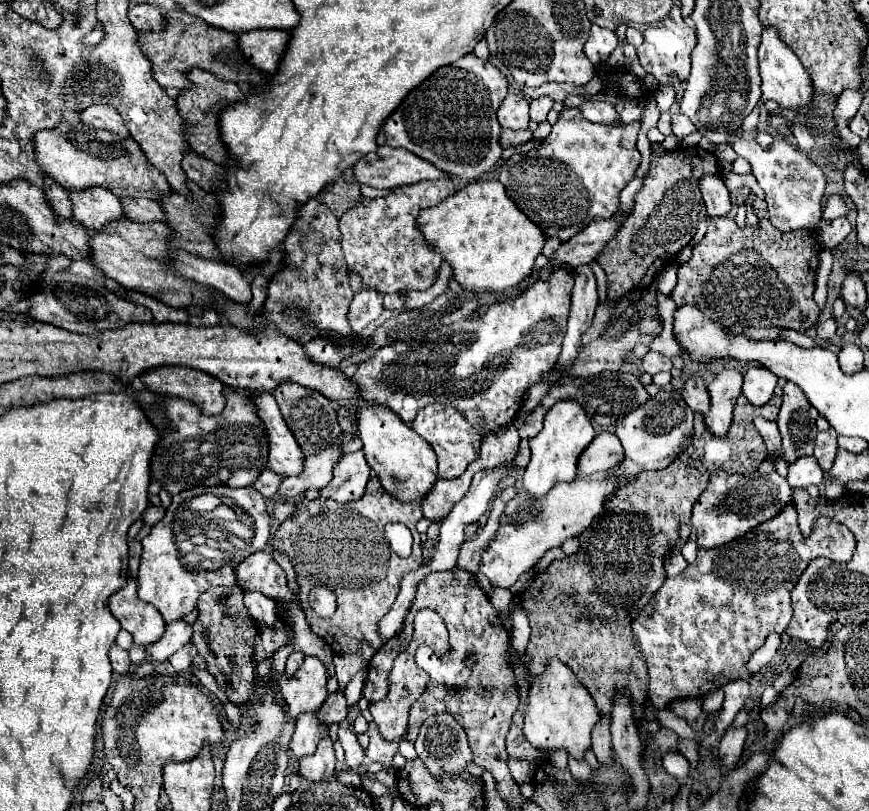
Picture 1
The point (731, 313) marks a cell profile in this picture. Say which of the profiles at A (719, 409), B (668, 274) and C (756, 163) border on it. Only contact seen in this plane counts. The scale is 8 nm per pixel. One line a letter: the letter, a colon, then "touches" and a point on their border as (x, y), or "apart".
A: apart
B: touches (677, 280)
C: touches (786, 231)

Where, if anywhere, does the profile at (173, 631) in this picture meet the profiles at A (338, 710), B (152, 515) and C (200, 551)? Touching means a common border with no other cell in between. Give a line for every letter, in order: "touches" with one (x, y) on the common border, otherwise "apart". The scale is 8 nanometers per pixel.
A: apart
B: apart
C: touches (174, 621)

